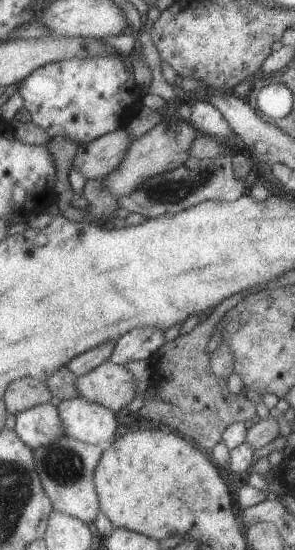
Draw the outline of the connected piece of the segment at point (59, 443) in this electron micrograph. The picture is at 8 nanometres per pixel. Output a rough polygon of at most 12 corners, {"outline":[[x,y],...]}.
{"outline":[[63,435],[32,454],[52,509],[99,513],[99,447]]}

